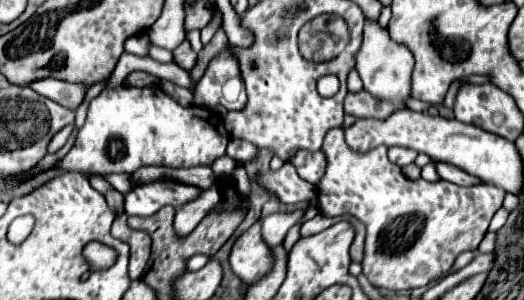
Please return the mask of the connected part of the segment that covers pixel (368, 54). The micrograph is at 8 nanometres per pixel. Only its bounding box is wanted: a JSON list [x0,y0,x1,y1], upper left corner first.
[356,22,414,108]

